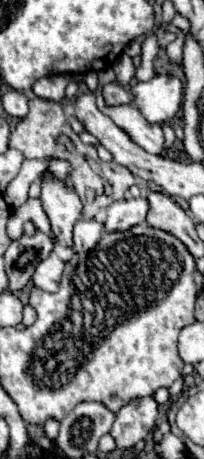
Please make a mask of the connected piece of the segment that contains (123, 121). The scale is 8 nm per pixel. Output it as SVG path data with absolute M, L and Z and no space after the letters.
M122 104L116 108L106 108L106 114L114 120L118 128L122 128L138 146L142 146L150 154L164 156L168 160L178 160L182 162L186 154L176 148L166 148L164 146L164 134L160 124L150 124L144 120L140 110L130 104Z

